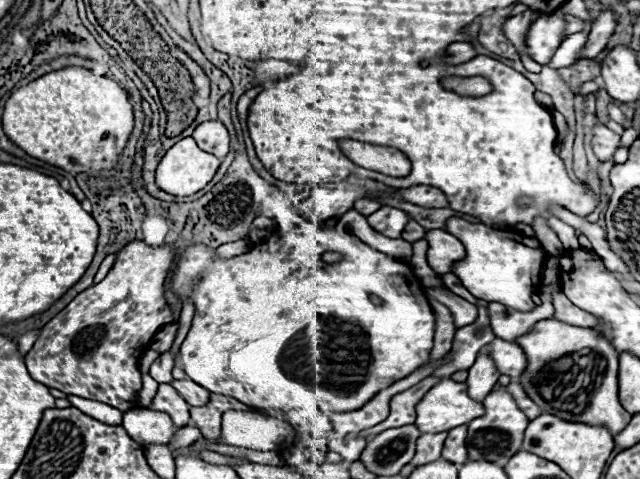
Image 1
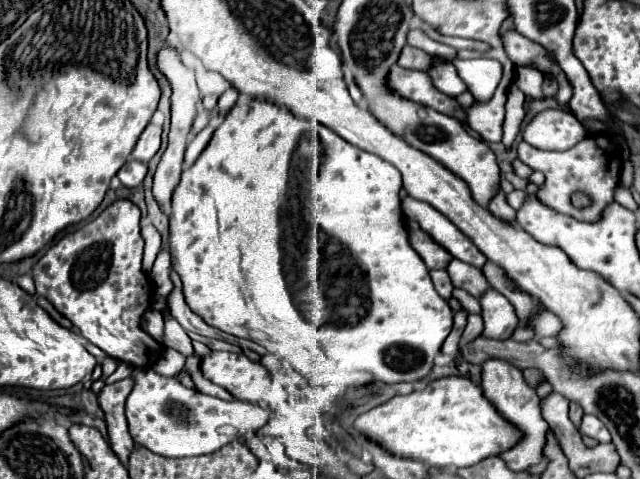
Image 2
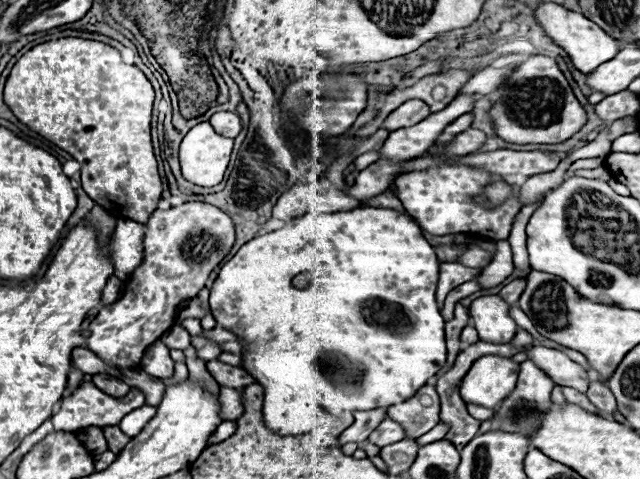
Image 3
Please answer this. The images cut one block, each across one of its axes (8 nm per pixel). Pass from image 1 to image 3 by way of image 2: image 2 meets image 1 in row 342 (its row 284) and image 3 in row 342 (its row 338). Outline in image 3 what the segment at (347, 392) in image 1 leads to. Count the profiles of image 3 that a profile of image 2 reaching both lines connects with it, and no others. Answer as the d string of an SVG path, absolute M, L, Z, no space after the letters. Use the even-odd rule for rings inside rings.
M364 206L364 208L343 211L348 212L310 212L302 218L294 218L292 222L288 222L280 230L268 232L264 236L254 238L252 242L246 242L238 250L238 254L230 262L224 264L224 268L220 270L220 274L214 280L214 286L210 290L210 312L216 318L216 322L222 324L226 330L242 336L250 344L250 348L242 350L242 354L244 354L242 366L252 376L256 376L256 382L260 382L264 386L264 424L280 436L292 436L294 434L294 432L288 432L288 428L290 428L288 422L294 420L296 410L302 408L302 404L298 404L298 402L306 402L306 398L312 398L312 394L314 394L314 398L322 398L318 402L330 412L338 412L338 410L354 412L354 410L388 408L388 406L392 406L396 402L404 402L412 394L416 394L416 390L420 390L426 384L426 380L430 376L434 376L446 362L444 318L440 316L440 310L436 306L438 260L436 260L434 250L426 242L420 226L414 222L414 218L410 218L406 214L398 214L392 208ZM300 272L314 274L314 282L310 284L310 288L298 290L290 284L290 280ZM372 304L400 304L400 306L372 306ZM258 334L268 334L268 336L258 336ZM298 380L300 380L300 386L294 384ZM294 386L296 386L296 392L300 392L300 394L294 394ZM328 396L330 396L332 406L326 406Z

